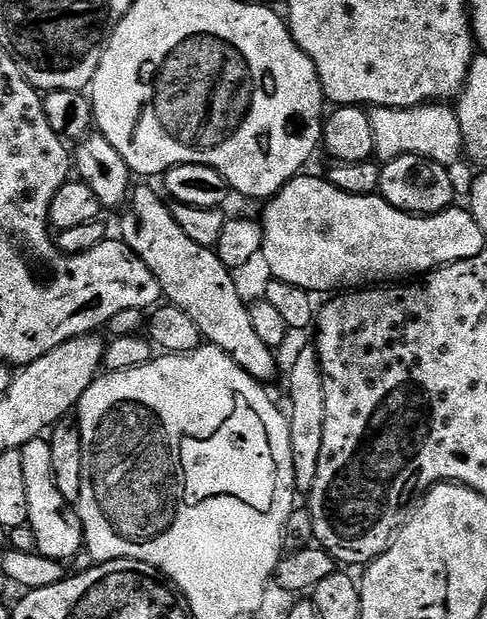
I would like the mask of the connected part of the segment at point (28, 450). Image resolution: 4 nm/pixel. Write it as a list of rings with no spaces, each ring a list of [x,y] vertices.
[[[39,436],[26,443],[20,450],[30,506],[28,526],[34,531],[36,552],[55,561],[71,562],[71,557],[78,556],[84,549],[84,528],[80,522],[79,512],[69,501],[62,499],[62,491],[58,491],[50,456],[50,443],[43,436]]]

